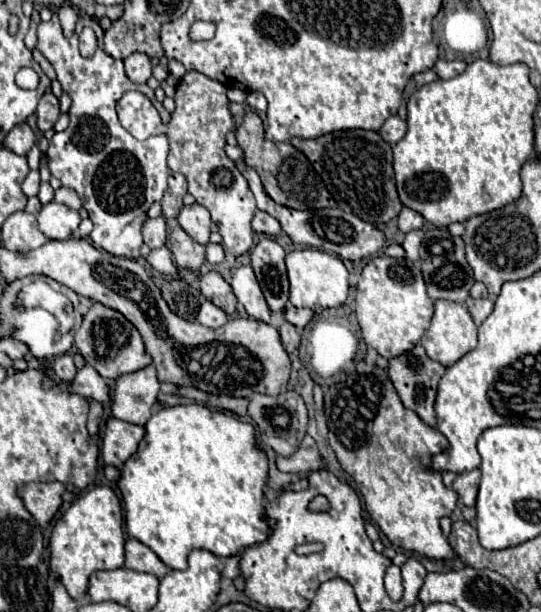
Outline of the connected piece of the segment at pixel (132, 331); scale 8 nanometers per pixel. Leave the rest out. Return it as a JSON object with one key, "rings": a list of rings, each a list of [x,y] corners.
{"rings":[[[94,304],[82,320],[82,326],[74,334],[74,346],[84,356],[86,364],[90,364],[102,378],[116,380],[122,374],[142,370],[152,364],[152,356],[146,352],[140,332],[116,310]]]}

